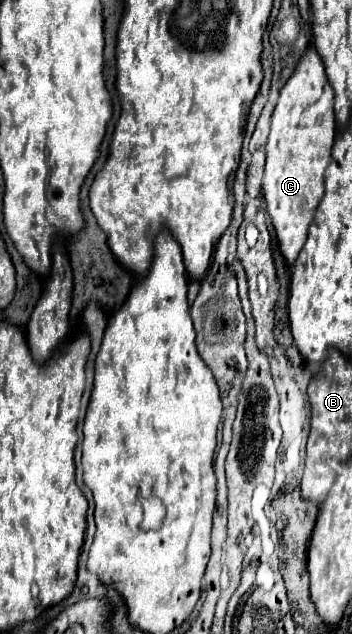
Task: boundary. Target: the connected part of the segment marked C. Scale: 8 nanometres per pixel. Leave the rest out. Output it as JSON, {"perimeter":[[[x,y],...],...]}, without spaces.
{"perimeter":[[[310,45],[308,51],[304,53],[304,57],[298,61],[294,75],[290,75],[290,79],[284,83],[278,103],[274,107],[274,115],[270,121],[270,135],[268,135],[268,143],[266,143],[266,171],[264,171],[264,185],[262,185],[262,193],[266,199],[266,209],[270,213],[272,225],[276,229],[276,237],[282,249],[282,255],[286,257],[286,261],[292,265],[306,241],[308,235],[308,227],[314,219],[314,209],[318,207],[320,199],[322,199],[322,191],[324,191],[324,171],[330,163],[330,151],[332,151],[332,143],[334,143],[334,135],[336,135],[336,117],[334,117],[334,91],[326,79],[326,71],[324,71],[324,63],[320,59],[320,55],[316,53],[316,49]]]}

